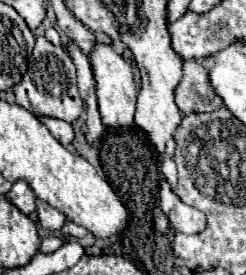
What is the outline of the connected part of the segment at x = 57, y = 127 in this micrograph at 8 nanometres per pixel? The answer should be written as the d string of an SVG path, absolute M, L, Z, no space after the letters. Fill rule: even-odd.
M38 115L38 119L42 121L42 125L64 145L68 147L74 139L74 131L72 131L72 125L66 123L66 121L60 121L60 119L54 119L54 117L42 117Z

